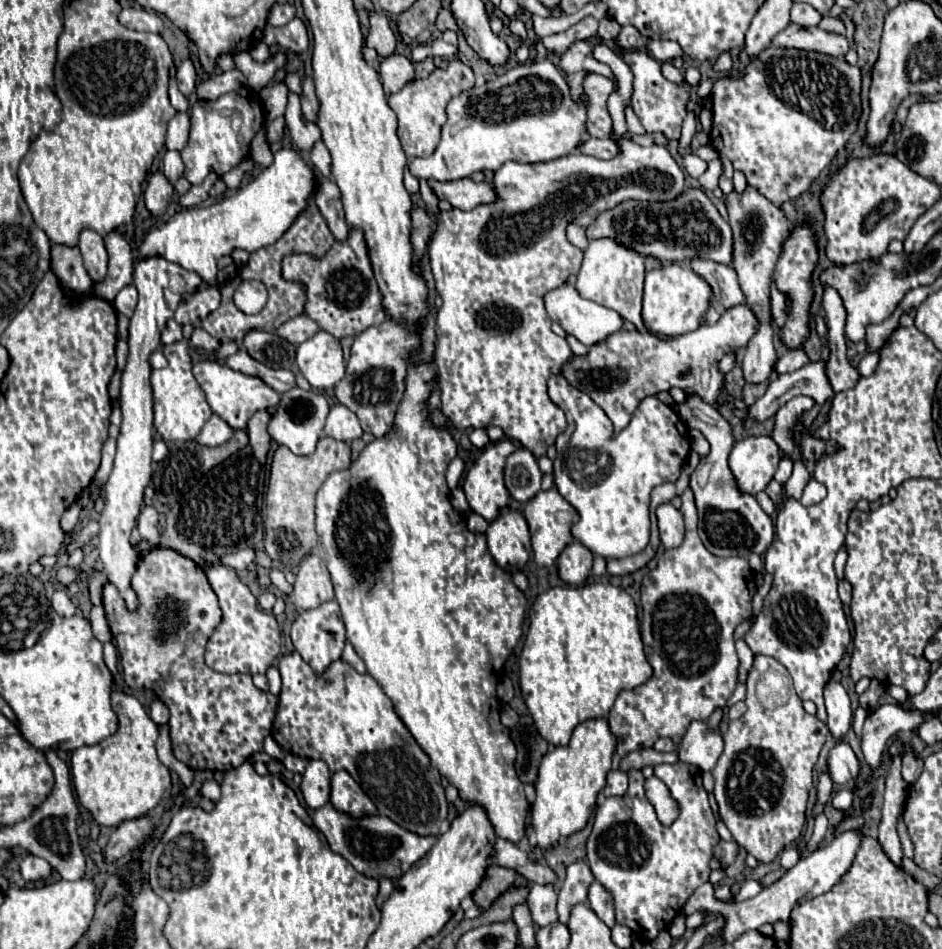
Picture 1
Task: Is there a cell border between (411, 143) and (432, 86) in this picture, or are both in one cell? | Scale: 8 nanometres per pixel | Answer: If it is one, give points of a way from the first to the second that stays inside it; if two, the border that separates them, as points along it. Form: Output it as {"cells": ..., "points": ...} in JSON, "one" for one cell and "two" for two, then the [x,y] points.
{"cells":"one","points":[[416,115]]}

